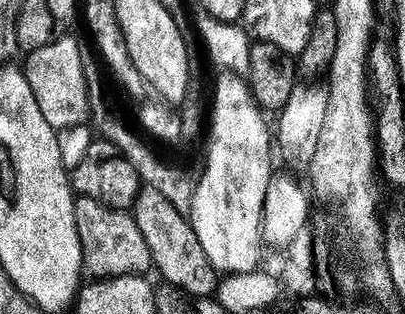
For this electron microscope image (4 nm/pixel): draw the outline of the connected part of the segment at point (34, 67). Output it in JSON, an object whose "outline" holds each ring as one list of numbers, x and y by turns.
{"outline":[[64,35,52,44,27,54,28,66,22,69,24,78,38,99,38,107,42,107,42,115,46,115,46,123,50,123,54,130,63,131,89,120,91,101,82,65,83,53,82,45,72,35]]}

